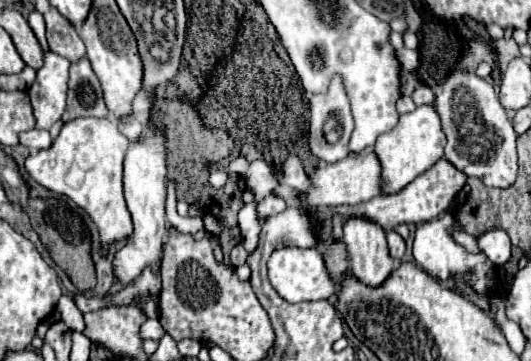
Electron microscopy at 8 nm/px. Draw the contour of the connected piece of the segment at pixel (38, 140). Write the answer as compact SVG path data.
M30 129L30 131L20 133L20 143L26 145L30 151L40 151L40 149L48 149L52 145L52 139L48 131Z

